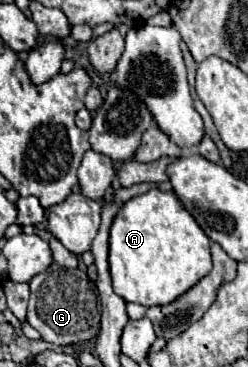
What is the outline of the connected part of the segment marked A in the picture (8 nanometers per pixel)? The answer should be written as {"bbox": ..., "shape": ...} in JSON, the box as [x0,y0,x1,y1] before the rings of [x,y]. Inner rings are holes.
{"bbox":[109,190,211,306],"shape":[[[149,190],[127,200],[111,226],[109,268],[113,290],[125,302],[165,306],[185,294],[211,270],[211,240],[173,190]]]}

